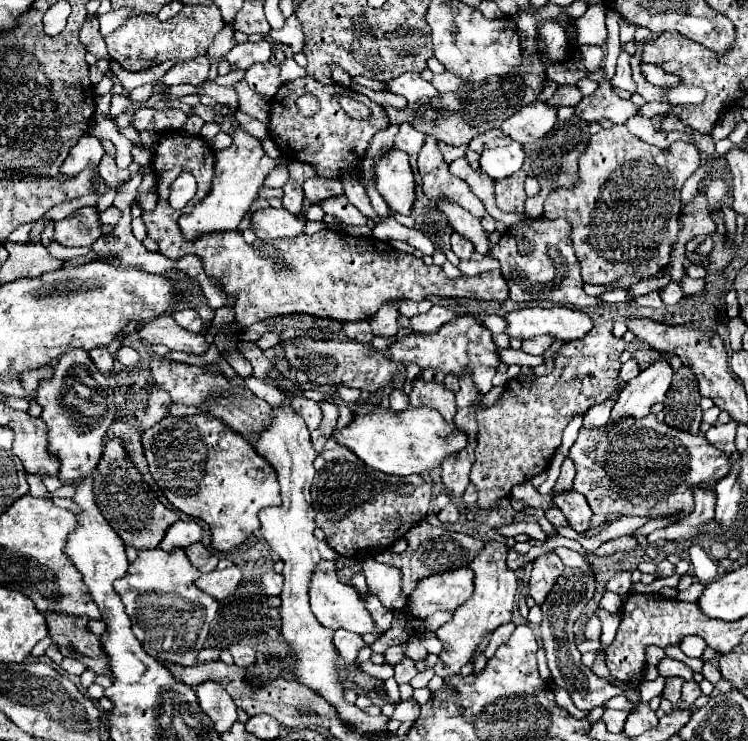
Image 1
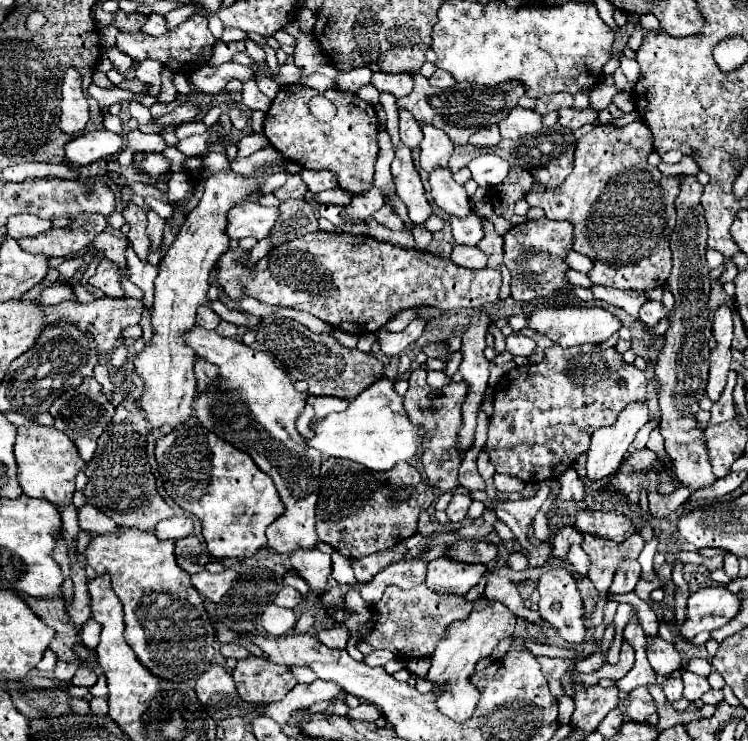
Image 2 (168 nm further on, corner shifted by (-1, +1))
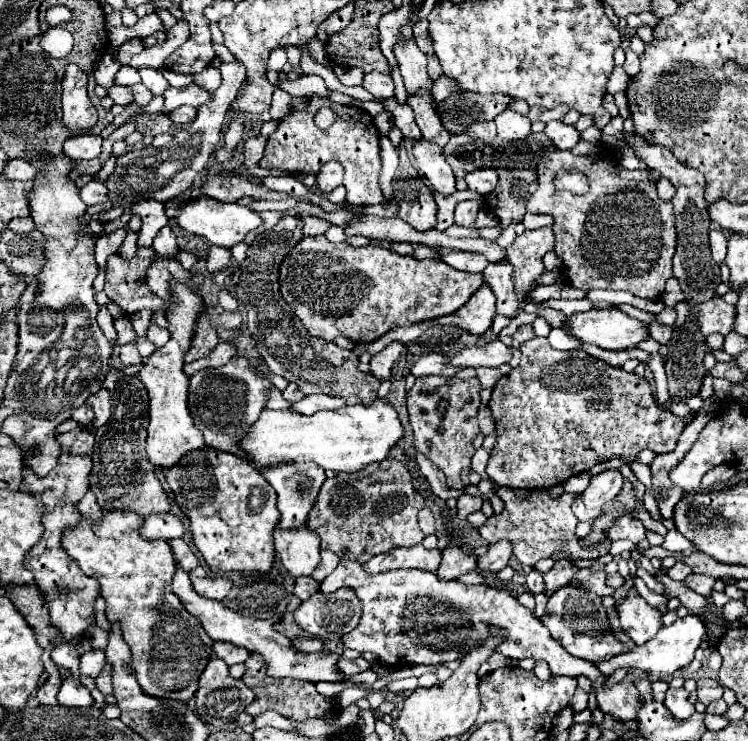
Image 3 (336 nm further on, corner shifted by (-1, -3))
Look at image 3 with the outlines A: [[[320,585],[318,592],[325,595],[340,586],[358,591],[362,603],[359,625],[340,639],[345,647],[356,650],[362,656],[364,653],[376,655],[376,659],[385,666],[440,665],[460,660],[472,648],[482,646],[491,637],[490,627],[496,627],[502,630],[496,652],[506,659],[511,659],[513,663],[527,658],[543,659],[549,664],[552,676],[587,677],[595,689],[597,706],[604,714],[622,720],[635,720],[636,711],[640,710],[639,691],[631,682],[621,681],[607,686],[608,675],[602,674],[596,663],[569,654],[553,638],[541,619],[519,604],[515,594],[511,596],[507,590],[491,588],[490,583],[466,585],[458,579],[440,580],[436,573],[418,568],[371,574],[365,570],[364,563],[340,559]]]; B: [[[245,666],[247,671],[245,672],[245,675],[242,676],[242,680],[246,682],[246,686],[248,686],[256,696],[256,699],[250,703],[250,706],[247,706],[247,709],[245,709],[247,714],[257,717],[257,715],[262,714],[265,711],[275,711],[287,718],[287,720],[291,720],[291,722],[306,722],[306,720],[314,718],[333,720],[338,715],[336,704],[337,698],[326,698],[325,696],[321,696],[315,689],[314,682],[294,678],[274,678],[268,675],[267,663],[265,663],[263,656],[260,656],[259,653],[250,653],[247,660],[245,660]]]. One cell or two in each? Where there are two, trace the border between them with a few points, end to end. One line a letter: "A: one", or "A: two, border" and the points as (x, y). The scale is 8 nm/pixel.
A: one
B: one

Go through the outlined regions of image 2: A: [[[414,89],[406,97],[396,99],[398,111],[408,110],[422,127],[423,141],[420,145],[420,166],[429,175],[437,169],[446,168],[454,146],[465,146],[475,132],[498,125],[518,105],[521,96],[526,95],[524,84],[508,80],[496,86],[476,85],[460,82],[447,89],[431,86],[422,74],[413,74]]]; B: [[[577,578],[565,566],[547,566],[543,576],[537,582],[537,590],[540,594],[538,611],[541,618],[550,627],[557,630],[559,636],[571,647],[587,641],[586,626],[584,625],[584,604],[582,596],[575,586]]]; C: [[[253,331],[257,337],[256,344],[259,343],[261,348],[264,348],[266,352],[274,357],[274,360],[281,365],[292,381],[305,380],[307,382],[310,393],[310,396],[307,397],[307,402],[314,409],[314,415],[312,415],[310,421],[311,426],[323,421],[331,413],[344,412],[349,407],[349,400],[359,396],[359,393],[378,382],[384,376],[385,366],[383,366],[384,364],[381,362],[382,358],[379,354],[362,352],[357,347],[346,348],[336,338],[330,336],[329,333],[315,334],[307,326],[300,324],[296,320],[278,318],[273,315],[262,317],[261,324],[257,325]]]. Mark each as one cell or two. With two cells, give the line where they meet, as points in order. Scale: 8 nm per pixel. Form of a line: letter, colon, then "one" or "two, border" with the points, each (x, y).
A: two, border (422, 127), (425, 124), (430, 124), (440, 129), (454, 145)
B: one
C: two, border (310, 395), (335, 395), (345, 397), (348, 400)

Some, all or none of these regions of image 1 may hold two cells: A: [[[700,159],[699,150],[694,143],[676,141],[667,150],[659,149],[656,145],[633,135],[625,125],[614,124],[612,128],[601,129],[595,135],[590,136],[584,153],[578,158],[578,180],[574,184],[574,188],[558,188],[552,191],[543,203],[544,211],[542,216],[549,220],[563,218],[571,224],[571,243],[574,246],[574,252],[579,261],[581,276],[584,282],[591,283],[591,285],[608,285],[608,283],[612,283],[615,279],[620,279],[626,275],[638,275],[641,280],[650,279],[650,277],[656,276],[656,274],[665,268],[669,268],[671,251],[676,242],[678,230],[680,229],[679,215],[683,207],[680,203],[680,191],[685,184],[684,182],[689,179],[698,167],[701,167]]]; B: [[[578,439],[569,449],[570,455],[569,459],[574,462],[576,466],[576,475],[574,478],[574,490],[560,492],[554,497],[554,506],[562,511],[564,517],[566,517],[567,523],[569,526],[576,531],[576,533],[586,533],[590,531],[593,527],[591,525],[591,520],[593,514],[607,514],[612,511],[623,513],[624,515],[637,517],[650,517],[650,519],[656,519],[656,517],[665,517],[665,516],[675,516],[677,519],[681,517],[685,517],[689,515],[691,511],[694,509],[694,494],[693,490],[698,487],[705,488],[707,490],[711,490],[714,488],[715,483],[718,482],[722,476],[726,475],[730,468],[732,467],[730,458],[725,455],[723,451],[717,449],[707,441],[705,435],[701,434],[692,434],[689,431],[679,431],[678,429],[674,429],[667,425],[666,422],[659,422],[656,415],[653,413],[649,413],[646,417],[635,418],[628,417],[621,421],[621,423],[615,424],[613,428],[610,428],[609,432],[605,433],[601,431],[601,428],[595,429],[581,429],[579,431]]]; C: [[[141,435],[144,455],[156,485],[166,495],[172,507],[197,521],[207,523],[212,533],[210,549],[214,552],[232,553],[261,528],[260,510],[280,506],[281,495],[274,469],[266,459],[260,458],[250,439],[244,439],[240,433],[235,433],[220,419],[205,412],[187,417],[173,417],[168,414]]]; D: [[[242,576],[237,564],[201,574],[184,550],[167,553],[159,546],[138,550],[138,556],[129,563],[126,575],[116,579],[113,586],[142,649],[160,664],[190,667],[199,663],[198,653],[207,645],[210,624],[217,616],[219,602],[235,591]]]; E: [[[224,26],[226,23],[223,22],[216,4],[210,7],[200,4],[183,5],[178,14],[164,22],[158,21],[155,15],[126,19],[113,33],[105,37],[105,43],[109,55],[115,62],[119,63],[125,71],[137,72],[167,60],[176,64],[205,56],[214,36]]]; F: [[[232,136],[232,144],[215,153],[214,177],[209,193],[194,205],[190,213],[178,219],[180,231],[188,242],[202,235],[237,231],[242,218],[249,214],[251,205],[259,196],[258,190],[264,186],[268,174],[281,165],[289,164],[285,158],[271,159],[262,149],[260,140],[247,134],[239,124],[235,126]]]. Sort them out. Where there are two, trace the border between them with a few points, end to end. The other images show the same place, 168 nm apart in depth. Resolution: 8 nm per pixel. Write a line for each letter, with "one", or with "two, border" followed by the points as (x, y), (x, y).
A: one
B: two, border (573, 490), (576, 490), (585, 498), (593, 513)
C: one
D: two, border (201, 574), (194, 583), (218, 602)
E: one
F: one

